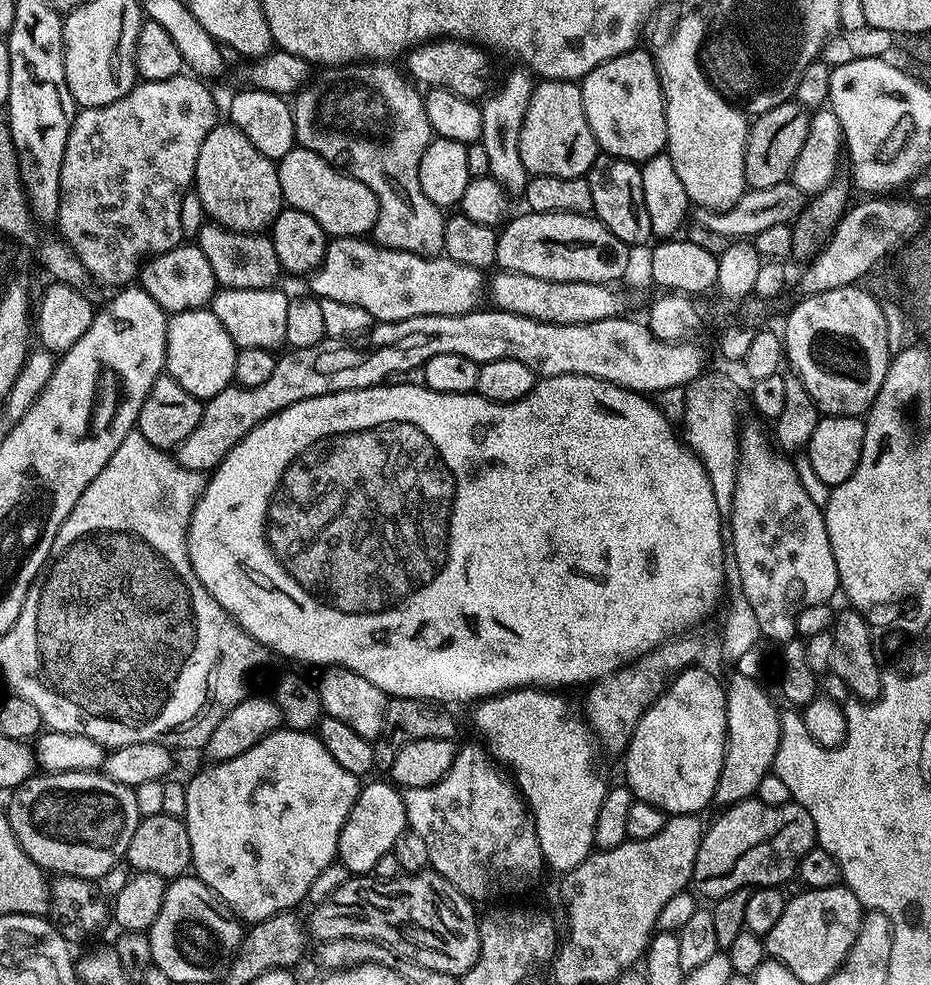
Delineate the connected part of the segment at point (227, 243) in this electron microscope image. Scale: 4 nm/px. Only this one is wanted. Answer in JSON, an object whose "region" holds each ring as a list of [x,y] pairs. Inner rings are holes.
{"region":[[[205,222],[200,228],[198,243],[202,254],[206,254],[206,262],[210,262],[210,270],[214,270],[214,278],[220,288],[262,290],[273,287],[276,279],[282,276],[278,254],[274,254],[274,242],[271,235],[263,231],[236,232],[215,222]]]}

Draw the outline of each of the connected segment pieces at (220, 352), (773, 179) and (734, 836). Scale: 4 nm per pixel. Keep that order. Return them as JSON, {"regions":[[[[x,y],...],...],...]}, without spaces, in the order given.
{"regions":[[[[207,307],[169,315],[164,367],[167,375],[172,376],[182,390],[194,394],[201,402],[214,398],[214,394],[233,383],[236,349],[236,343],[230,334],[226,334],[226,326],[222,326]]],[[[793,98],[785,104],[774,106],[774,110],[763,112],[751,121],[746,146],[746,182],[748,188],[765,188],[785,183],[792,175],[792,167],[802,151],[802,142],[806,142],[806,130],[810,130],[810,112],[799,100]]],[[[753,798],[727,805],[721,812],[724,813],[712,825],[709,823],[705,827],[704,837],[698,846],[698,858],[692,871],[692,884],[704,896],[719,898],[728,896],[740,888],[752,890],[784,886],[788,879],[796,876],[800,859],[811,848],[817,847],[816,827],[810,814],[801,804],[793,802],[782,806],[766,806],[761,800]]]]}

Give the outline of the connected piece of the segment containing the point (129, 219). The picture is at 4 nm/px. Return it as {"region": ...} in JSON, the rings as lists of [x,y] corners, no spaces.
{"region":[[[181,74],[165,80],[146,80],[138,82],[118,102],[110,102],[110,106],[97,108],[80,108],[74,118],[74,126],[70,130],[70,138],[66,140],[66,158],[62,158],[62,174],[60,175],[60,215],[58,223],[59,235],[71,245],[78,258],[82,258],[82,266],[92,275],[93,281],[104,284],[124,286],[137,279],[142,267],[142,257],[147,254],[169,252],[179,244],[185,243],[184,227],[182,226],[182,198],[193,187],[198,166],[198,150],[202,150],[202,142],[206,142],[206,134],[218,123],[216,116],[216,100],[207,88],[203,79],[191,74]]]}

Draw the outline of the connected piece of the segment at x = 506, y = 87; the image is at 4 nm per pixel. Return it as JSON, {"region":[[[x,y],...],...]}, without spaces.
{"region":[[[527,71],[524,72],[510,73],[505,78],[504,85],[488,101],[483,101],[480,110],[482,134],[479,143],[486,146],[486,154],[490,157],[490,175],[512,194],[524,189],[530,179],[526,166],[522,166],[522,154],[518,150],[522,122],[526,118],[526,106],[530,106],[530,94],[534,87],[533,77]]]}

